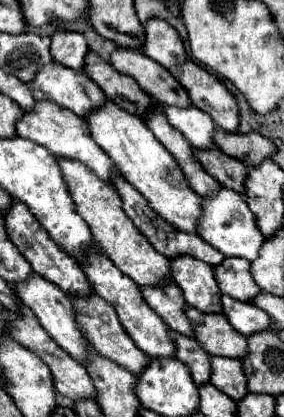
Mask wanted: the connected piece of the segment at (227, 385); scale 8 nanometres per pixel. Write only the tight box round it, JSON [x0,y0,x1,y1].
[212,357,248,401]

